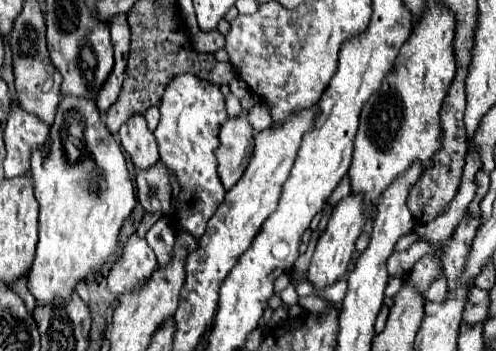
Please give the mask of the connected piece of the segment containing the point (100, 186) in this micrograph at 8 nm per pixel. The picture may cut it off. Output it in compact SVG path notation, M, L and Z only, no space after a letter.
M63 97L55 123L51 125L49 153L47 147L33 153L31 179L35 187L35 199L39 203L39 243L27 285L37 305L53 305L57 301L67 303L77 285L97 277L103 265L115 255L119 247L121 225L135 209L135 189L129 179L119 141L109 135L93 101Z

